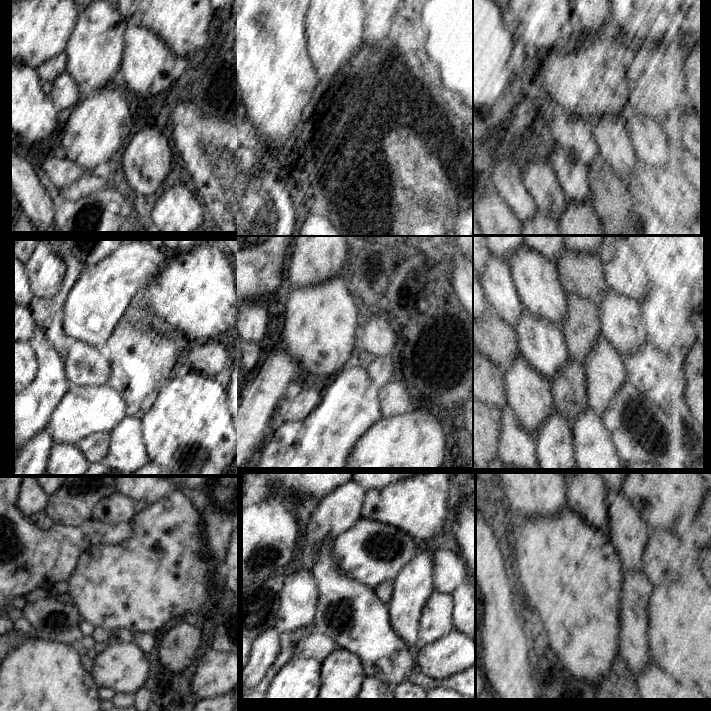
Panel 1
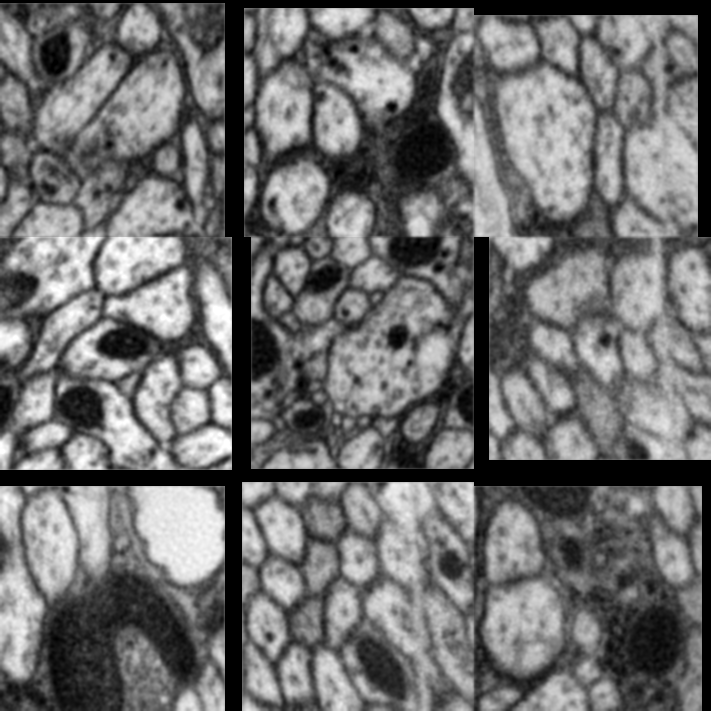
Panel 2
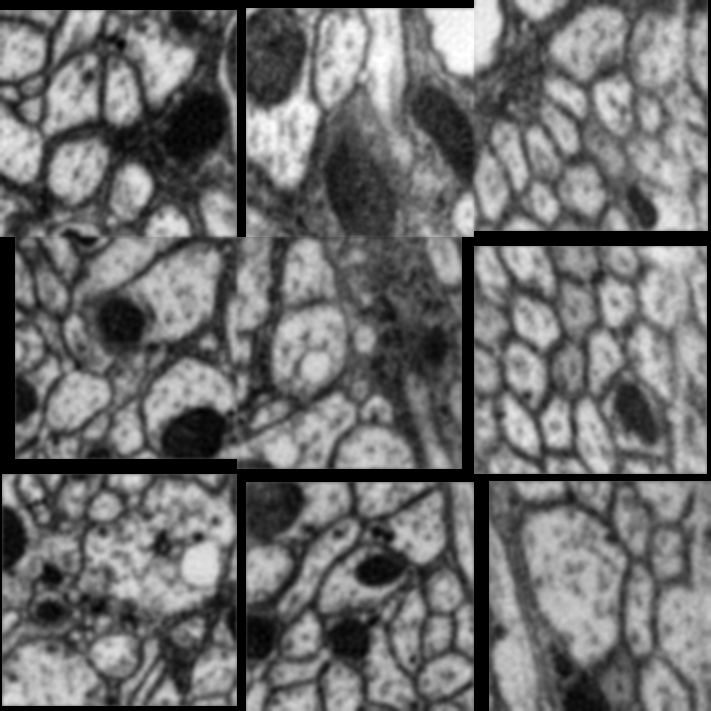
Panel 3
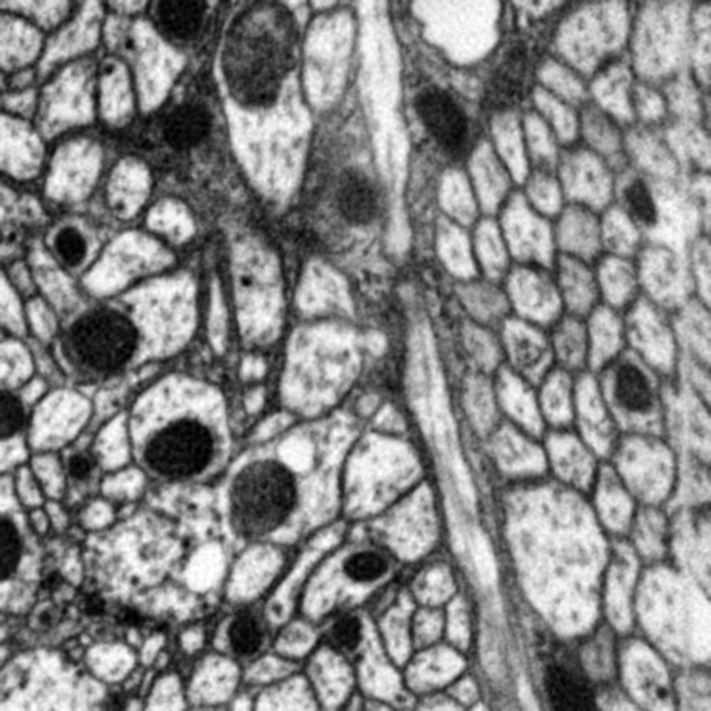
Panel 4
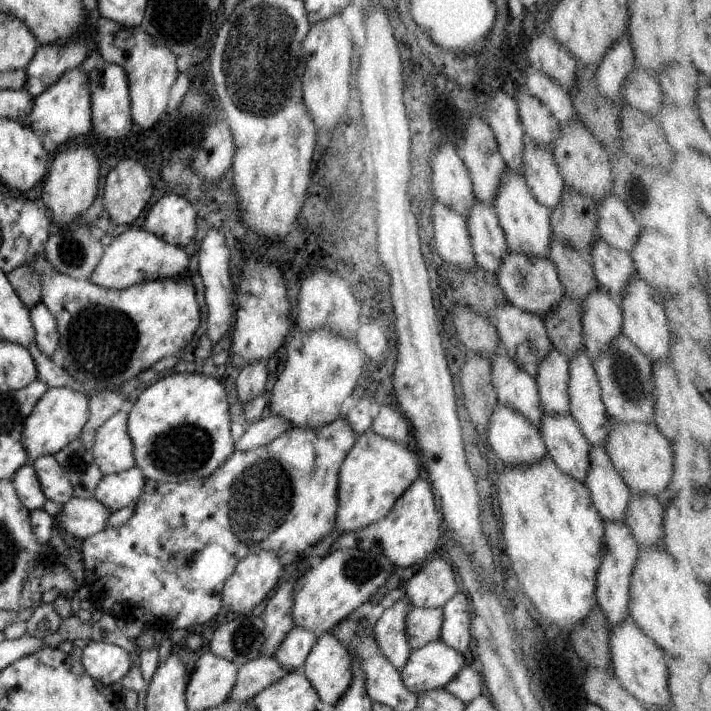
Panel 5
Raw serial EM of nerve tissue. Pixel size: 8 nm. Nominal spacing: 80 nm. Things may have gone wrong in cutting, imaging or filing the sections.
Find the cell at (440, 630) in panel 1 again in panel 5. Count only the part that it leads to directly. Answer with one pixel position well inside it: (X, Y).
(423, 626)

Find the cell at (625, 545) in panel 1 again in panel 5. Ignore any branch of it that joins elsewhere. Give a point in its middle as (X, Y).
(610, 495)

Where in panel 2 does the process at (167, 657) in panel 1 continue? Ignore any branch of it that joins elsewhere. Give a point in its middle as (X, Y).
(418, 424)

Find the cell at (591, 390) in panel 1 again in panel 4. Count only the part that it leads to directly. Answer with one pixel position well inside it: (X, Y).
(604, 327)

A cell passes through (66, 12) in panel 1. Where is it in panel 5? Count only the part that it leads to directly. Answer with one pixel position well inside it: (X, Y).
(6, 44)

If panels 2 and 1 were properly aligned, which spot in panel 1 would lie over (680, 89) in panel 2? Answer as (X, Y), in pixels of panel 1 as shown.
(708, 540)

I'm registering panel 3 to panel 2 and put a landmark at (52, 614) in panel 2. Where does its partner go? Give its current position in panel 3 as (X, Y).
(329, 111)

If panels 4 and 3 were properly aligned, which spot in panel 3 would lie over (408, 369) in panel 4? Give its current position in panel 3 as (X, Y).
(395, 363)

